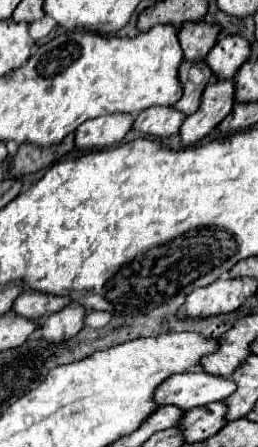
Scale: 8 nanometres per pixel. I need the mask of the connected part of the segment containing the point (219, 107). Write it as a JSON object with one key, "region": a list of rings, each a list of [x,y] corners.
{"region":[[[231,80],[209,82],[207,88],[203,90],[197,112],[183,120],[183,126],[179,130],[181,144],[191,146],[203,140],[231,112],[231,108],[233,108]]]}

